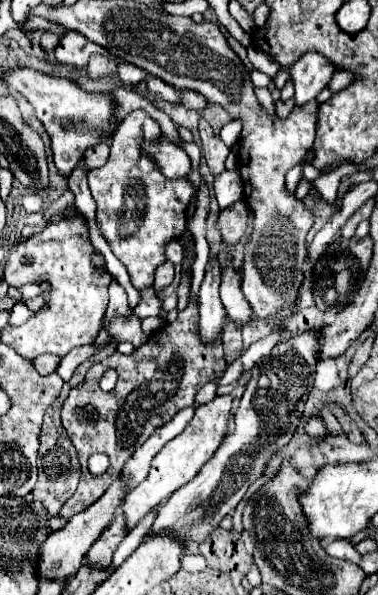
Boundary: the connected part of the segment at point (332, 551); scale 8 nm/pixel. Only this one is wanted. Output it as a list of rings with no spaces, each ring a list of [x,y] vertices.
[[[334,540],[332,544],[326,546],[326,552],[334,558],[346,558],[346,560],[352,560],[352,552],[354,552],[354,546],[350,540]]]

